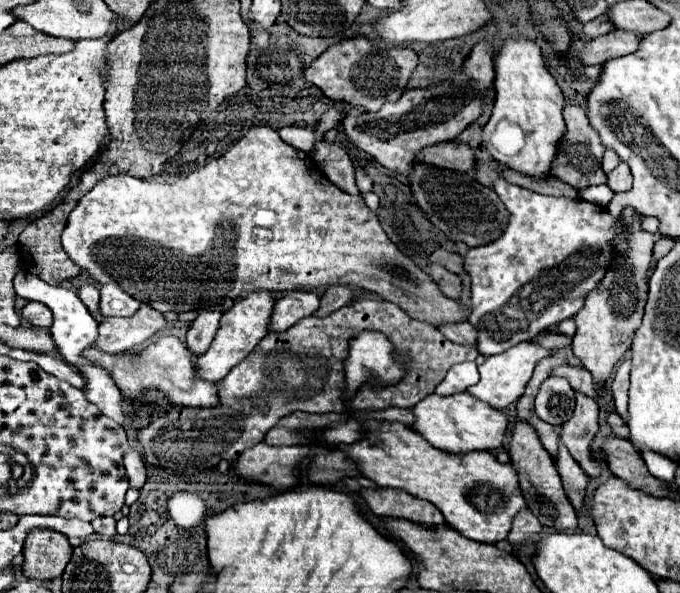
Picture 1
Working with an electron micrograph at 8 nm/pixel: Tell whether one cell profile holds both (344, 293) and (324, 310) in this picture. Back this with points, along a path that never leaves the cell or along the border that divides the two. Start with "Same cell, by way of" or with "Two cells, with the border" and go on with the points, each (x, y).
Same cell, by way of (336, 305)

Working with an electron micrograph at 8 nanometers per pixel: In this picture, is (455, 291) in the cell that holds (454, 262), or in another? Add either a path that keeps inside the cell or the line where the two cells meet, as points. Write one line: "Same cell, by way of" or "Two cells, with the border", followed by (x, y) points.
Two cells, with the border (429, 264), (442, 264), (451, 272), (454, 272), (455, 274), (459, 275)

